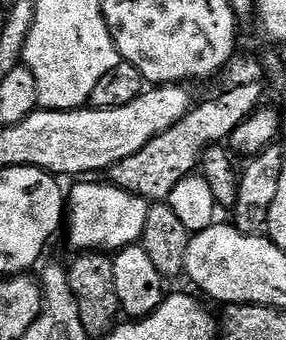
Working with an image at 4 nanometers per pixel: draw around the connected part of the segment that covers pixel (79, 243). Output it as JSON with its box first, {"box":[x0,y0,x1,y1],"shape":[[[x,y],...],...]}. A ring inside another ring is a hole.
{"box":[65,181,150,253],"shape":[[[89,181],[74,182],[77,184],[67,193],[65,228],[70,245],[81,253],[93,250],[113,253],[136,244],[146,227],[150,202],[112,183],[85,182]]]}

